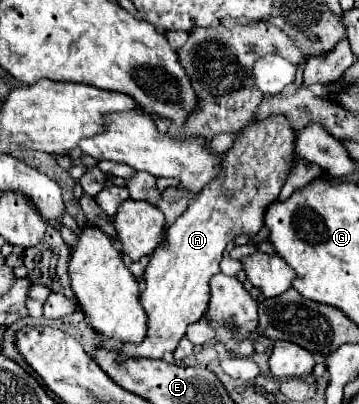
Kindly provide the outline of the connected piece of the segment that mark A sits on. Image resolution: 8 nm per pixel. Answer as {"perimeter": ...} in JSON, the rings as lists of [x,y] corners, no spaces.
{"perimeter":[[[275,116],[275,120],[253,122],[241,132],[239,140],[225,154],[223,176],[219,176],[215,184],[207,184],[207,188],[203,188],[203,192],[199,192],[199,196],[193,198],[189,208],[171,226],[167,226],[165,240],[151,254],[151,262],[145,270],[145,286],[141,290],[141,304],[149,316],[147,338],[139,344],[123,344],[121,356],[163,358],[165,352],[173,352],[177,348],[179,340],[187,332],[187,326],[197,322],[205,314],[209,304],[209,280],[219,272],[219,262],[223,258],[227,244],[233,242],[239,234],[257,234],[263,228],[267,204],[271,204],[279,196],[279,190],[287,180],[295,156],[293,146],[295,130],[287,126],[283,116]]]}

